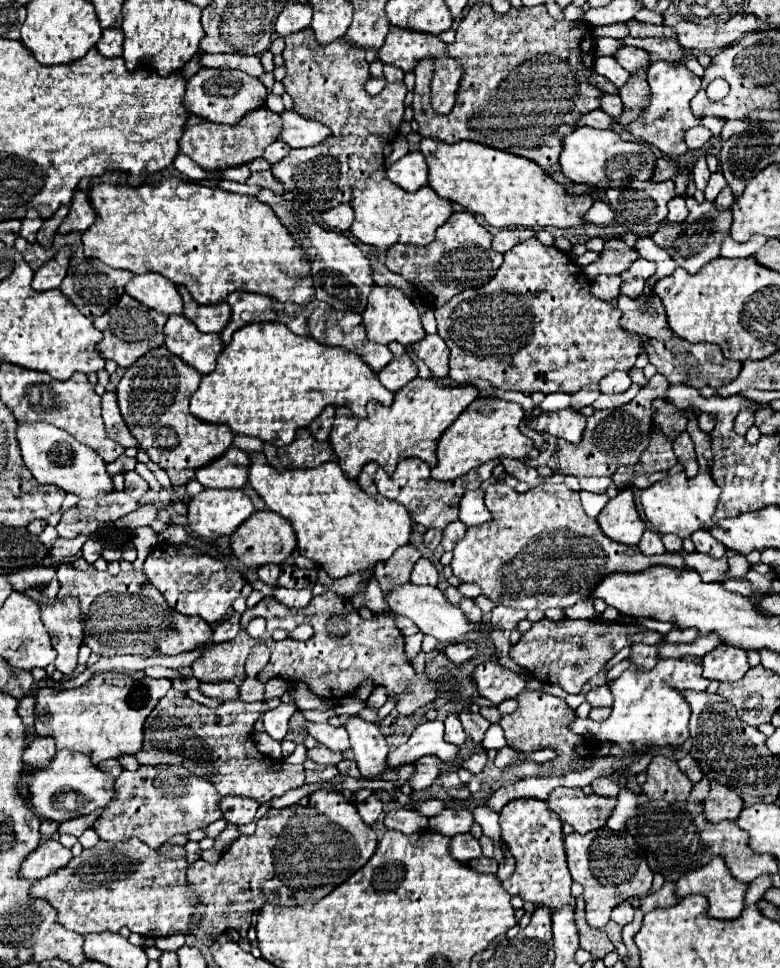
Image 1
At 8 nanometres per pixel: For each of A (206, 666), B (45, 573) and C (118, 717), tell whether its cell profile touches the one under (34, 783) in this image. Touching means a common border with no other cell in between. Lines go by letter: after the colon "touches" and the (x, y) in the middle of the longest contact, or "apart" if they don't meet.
A: apart
B: apart
C: touches (80, 752)

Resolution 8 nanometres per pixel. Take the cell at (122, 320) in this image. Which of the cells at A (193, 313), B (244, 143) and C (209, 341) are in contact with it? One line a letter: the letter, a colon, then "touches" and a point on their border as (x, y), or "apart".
A: apart
B: apart
C: touches (163, 331)

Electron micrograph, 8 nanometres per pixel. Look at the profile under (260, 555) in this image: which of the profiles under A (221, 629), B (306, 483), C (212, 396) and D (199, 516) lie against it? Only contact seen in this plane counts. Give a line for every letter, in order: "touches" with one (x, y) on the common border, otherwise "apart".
A: apart
B: touches (286, 520)
C: apart
D: touches (242, 522)

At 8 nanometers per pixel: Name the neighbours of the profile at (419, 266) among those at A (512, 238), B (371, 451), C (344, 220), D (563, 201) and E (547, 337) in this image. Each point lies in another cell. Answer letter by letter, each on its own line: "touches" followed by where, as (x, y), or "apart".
A: touches (493, 248)
B: apart
C: apart
D: touches (470, 211)
E: touches (473, 288)

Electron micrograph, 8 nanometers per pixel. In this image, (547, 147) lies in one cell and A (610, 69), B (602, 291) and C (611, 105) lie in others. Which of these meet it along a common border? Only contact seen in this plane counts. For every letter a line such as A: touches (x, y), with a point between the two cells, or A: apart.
A: touches (593, 63)
B: apart
C: touches (599, 100)

